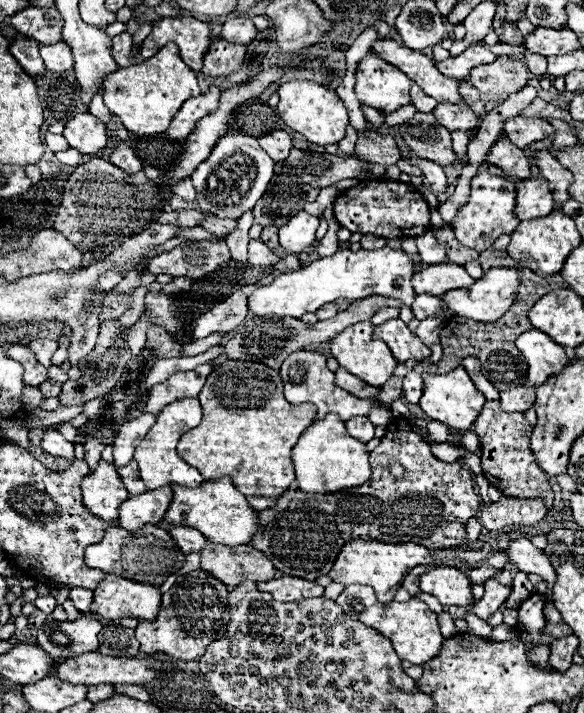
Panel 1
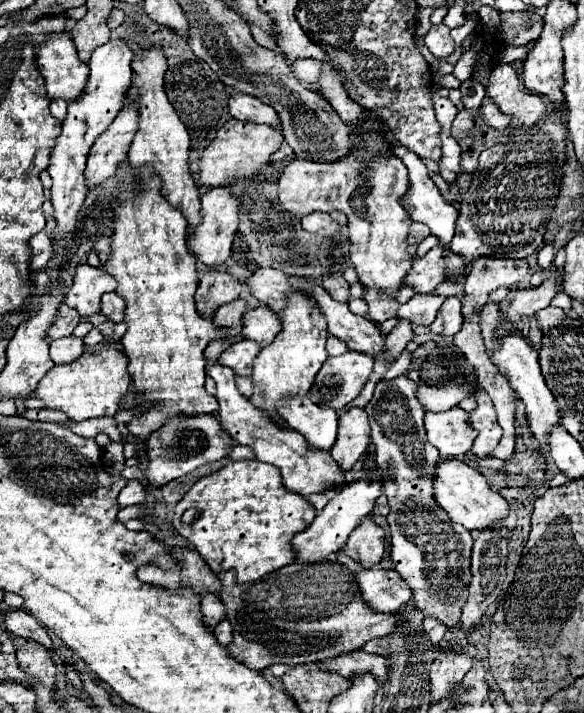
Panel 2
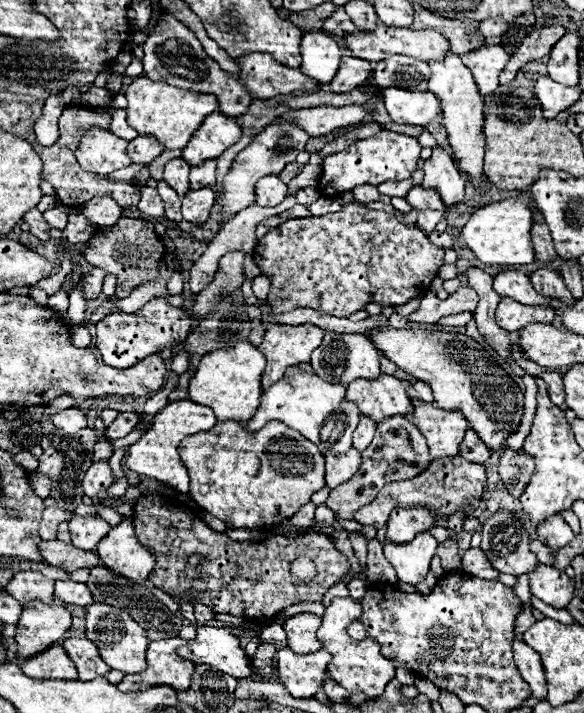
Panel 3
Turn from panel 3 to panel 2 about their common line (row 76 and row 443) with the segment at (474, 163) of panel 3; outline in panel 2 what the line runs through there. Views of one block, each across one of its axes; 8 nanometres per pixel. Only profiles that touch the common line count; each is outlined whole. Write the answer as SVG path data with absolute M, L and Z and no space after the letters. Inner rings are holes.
M452 408L446 412L428 412L424 416L428 442L440 452L440 456L462 456L472 448L476 430L470 424L468 412Z

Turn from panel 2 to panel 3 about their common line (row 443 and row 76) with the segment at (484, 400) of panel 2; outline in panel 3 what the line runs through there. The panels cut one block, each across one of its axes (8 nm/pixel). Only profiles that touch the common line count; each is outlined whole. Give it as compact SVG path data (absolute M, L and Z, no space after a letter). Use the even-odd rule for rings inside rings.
M488 46L488 48L478 48L476 52L468 52L462 56L462 62L472 70L474 80L480 88L480 96L486 98L494 94L500 86L498 76L508 64L510 54L504 52L502 46Z

